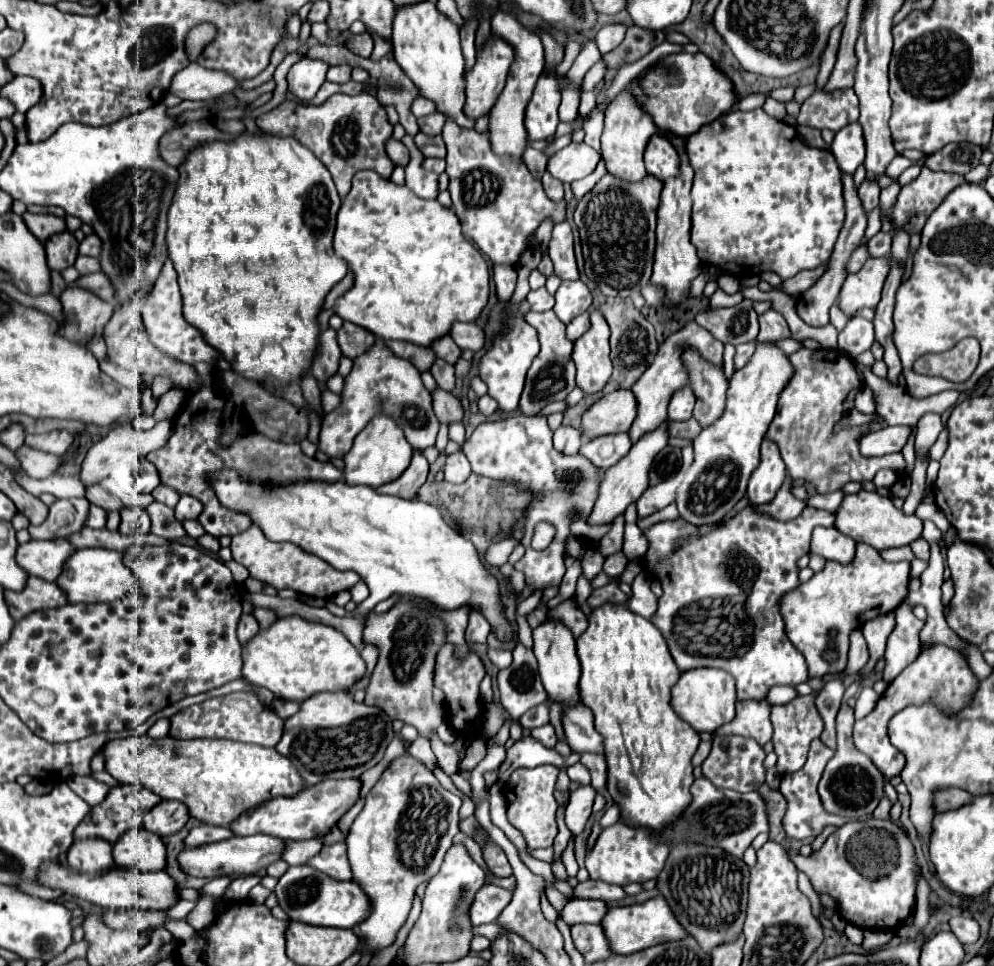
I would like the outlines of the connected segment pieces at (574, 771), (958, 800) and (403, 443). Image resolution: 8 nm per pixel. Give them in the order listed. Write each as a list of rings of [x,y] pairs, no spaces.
[[[581,762],[569,766],[569,768],[567,768],[567,774],[569,774],[569,778],[571,778],[573,782],[579,782],[579,784],[583,784],[583,786],[591,784],[591,774],[589,774],[589,770],[587,770]]]
[[[937,788],[933,792],[933,808],[937,812],[955,810],[967,802],[971,802],[971,794],[965,790],[959,790],[959,788]]]
[[[377,414],[367,424],[367,428],[355,438],[351,452],[343,458],[345,482],[379,488],[391,480],[397,480],[401,476],[401,472],[405,472],[405,468],[409,466],[411,456],[413,456],[413,446],[405,440],[403,430],[393,420],[389,420],[389,416]]]

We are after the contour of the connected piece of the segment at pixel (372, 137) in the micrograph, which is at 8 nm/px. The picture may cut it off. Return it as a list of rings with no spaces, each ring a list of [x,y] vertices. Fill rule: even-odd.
[[[333,94],[329,96],[323,104],[319,106],[303,106],[297,104],[293,100],[285,100],[283,104],[279,104],[277,108],[273,108],[267,114],[261,114],[257,118],[257,126],[269,134],[275,136],[295,136],[297,140],[301,140],[301,144],[305,144],[307,148],[313,150],[313,154],[329,168],[335,186],[339,190],[339,196],[345,198],[345,194],[351,188],[351,178],[355,176],[355,172],[359,170],[373,170],[383,178],[389,178],[395,164],[389,160],[387,152],[385,152],[385,140],[393,134],[393,126],[387,120],[387,112],[385,108],[377,102],[377,98],[373,98],[371,94],[359,94],[359,96],[347,96],[347,94]]]

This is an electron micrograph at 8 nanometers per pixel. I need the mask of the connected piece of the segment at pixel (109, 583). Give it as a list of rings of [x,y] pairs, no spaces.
[[[85,548],[77,550],[71,560],[67,562],[67,568],[63,576],[57,578],[57,584],[69,592],[71,604],[99,604],[99,602],[115,602],[121,600],[133,592],[143,592],[141,582],[137,582],[131,568],[125,564],[121,552],[103,550],[103,548]]]

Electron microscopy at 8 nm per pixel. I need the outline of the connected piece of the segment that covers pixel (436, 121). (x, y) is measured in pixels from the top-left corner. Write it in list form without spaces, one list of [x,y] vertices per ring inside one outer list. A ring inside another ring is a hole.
[[[433,114],[433,116],[427,116],[427,118],[419,120],[421,132],[427,134],[427,136],[439,136],[443,124],[445,124],[445,116],[443,114]]]

